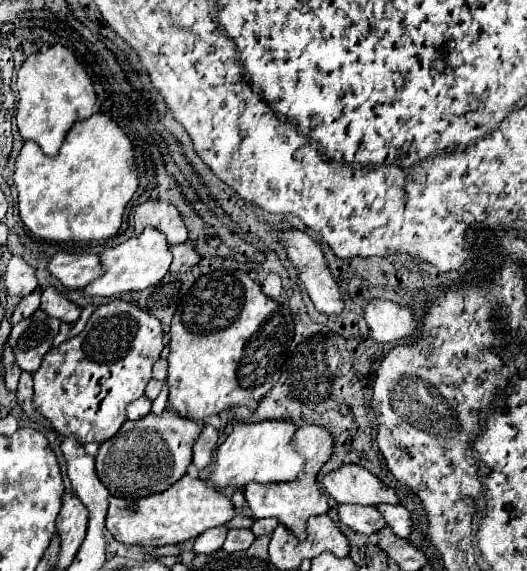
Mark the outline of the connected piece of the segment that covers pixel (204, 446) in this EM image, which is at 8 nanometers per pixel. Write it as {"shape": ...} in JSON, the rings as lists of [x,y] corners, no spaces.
{"shape":[[[205,425],[201,437],[193,447],[193,465],[197,469],[205,469],[213,459],[215,447],[217,447],[217,429],[211,425]]]}

